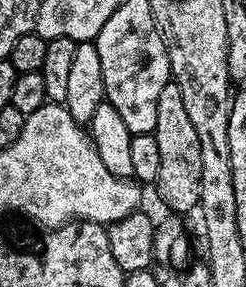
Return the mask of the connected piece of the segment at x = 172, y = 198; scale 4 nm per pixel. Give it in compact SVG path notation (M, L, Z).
M174 82L162 86L162 94L158 94L158 122L154 133L158 142L159 169L154 191L160 195L167 211L172 214L185 214L191 210L199 209L200 195L202 194L202 146L198 142L198 133L190 122L190 114L186 114L186 105L182 103L182 90Z

